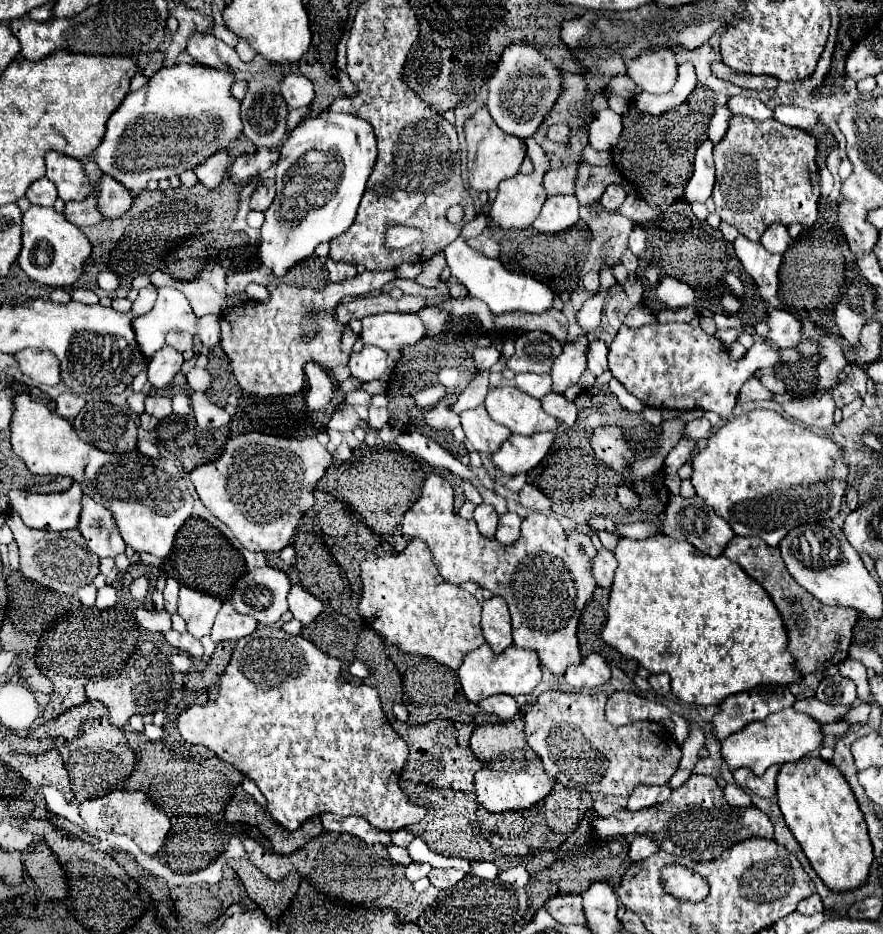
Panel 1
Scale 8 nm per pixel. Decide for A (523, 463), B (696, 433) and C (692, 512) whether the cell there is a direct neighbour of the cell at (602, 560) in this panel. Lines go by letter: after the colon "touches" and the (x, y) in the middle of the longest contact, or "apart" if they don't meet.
A: apart
B: apart
C: apart

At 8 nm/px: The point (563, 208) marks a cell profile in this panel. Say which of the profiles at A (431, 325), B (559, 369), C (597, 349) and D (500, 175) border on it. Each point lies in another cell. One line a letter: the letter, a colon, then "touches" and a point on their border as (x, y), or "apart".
A: apart
B: apart
C: apart
D: apart

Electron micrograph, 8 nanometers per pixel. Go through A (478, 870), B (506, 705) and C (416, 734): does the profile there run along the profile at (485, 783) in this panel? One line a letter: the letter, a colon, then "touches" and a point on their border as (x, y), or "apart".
A: apart
B: touches (511, 720)
C: touches (474, 756)

